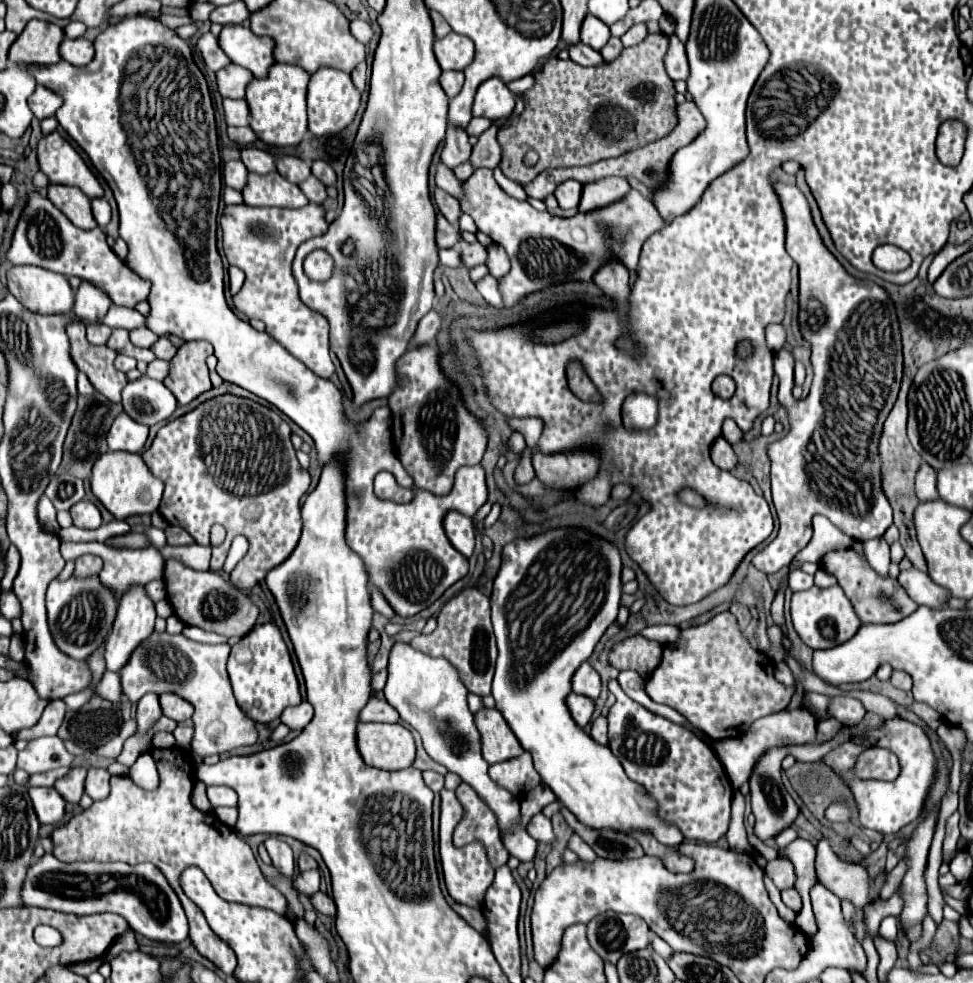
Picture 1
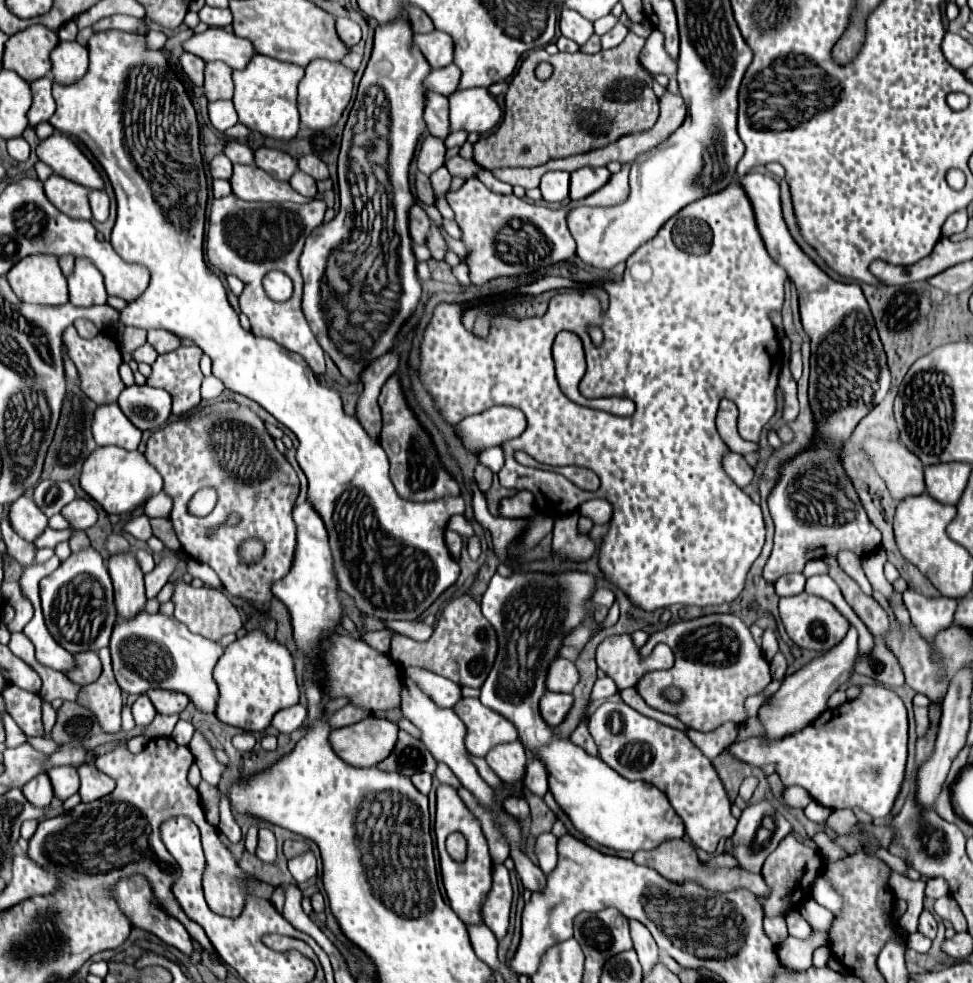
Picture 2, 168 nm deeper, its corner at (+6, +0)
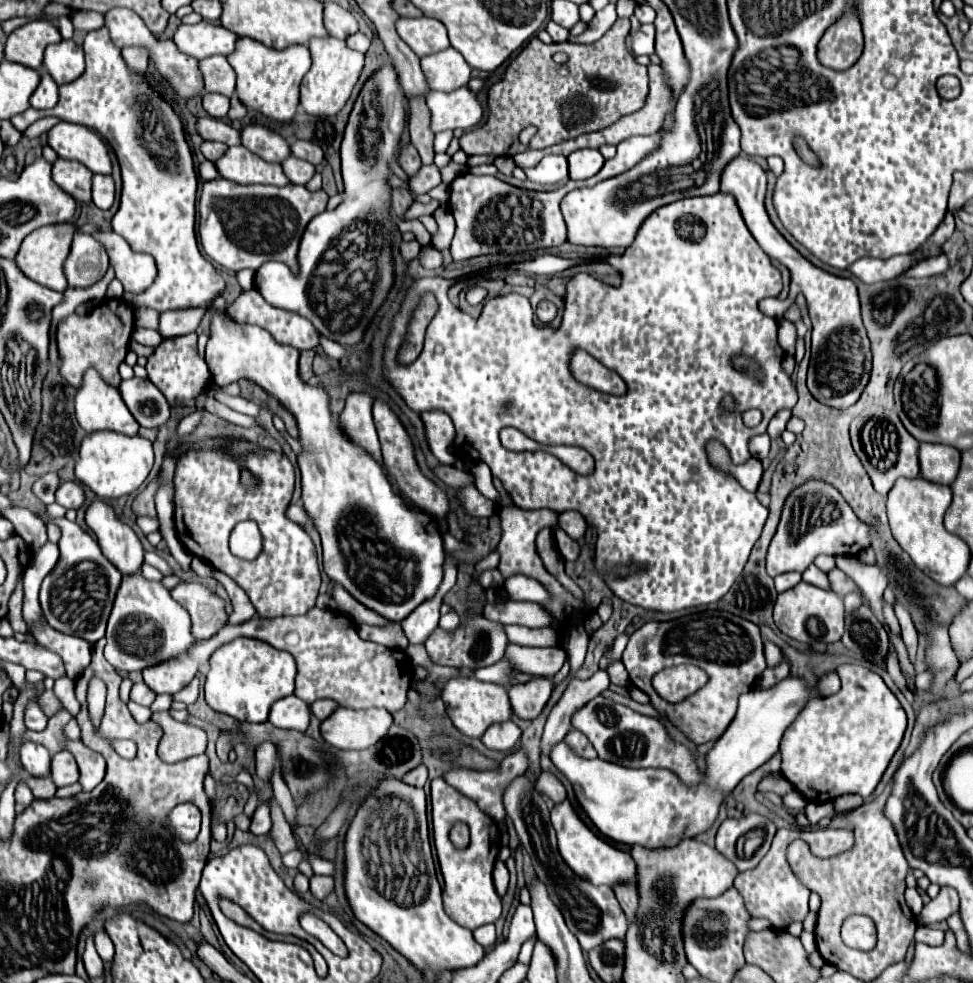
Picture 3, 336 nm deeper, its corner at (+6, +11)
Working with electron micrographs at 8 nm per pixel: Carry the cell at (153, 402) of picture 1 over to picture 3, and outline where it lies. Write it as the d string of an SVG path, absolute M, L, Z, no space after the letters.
M129 379L119 385L121 397L141 427L161 427L169 419L169 403L165 395L149 379Z

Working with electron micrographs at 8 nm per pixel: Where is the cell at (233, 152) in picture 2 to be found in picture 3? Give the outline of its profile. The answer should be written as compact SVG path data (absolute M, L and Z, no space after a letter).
M213 117L197 119L197 133L209 141L221 141L225 145L239 145L239 131L233 129L229 123Z

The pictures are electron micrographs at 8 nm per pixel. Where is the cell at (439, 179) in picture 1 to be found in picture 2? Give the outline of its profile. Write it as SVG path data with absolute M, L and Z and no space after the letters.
M425 136L423 144L421 144L421 150L419 150L419 156L417 156L417 168L431 176L437 168L443 166L445 162L445 144L441 144L439 138L435 136Z

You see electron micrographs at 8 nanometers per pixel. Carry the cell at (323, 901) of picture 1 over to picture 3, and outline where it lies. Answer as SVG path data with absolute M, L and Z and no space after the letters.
M323 875L311 877L311 893L317 899L325 899L331 891L333 891L333 877L323 877Z

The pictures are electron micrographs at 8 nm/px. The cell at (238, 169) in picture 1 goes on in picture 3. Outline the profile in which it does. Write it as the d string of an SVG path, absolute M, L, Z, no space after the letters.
M203 141L201 143L201 153L209 161L217 161L225 151L227 151L227 145L225 143L217 143L217 141Z

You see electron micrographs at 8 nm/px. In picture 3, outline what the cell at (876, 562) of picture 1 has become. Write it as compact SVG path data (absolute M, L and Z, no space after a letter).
M895 649L889 651L886 657L886 664L887 664L887 671L889 672L890 676L892 677L896 685L901 690L906 689L907 688L906 680L901 673L898 655Z

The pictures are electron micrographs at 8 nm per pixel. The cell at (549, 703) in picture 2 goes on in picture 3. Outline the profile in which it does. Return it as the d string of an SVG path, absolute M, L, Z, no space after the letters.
M531 679L523 685L509 687L509 703L513 703L513 715L519 719L535 719L543 711L547 699L551 697L551 679Z

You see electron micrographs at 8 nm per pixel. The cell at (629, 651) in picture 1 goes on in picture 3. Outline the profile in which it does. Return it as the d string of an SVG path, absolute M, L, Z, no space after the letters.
M615 661L615 663L607 669L607 673L609 673L613 685L623 685L623 687L625 687L625 685L629 683L629 679L627 679L627 669L623 667L621 661Z

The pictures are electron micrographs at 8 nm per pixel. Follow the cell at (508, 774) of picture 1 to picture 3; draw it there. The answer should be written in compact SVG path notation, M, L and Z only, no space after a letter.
M509 719L503 723L493 723L481 737L483 745L493 751L511 751L515 749L521 737L521 729Z

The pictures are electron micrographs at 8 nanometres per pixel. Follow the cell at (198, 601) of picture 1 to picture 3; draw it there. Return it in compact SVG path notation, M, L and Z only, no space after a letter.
M181 583L171 591L171 597L189 613L197 639L213 637L227 623L225 601L201 583Z

